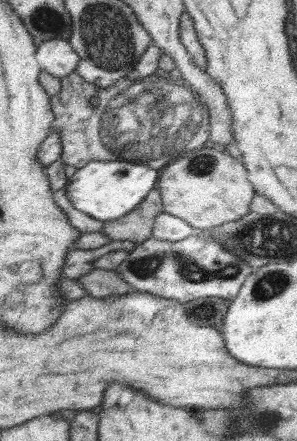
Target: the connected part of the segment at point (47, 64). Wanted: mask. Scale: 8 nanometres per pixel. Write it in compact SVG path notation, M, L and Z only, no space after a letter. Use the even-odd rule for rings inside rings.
M61 38L42 41L37 47L35 58L43 71L59 78L72 73L80 59L69 41Z

